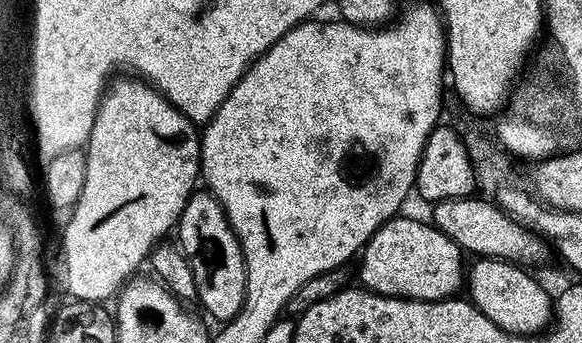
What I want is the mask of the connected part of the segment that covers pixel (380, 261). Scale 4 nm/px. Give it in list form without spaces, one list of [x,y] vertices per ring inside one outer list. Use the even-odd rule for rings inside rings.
[[[398,215],[393,217],[371,239],[359,254],[361,261],[361,281],[364,288],[371,290],[372,293],[382,293],[384,297],[406,297],[408,301],[444,301],[452,298],[457,288],[462,288],[463,282],[467,277],[466,262],[461,262],[463,250],[439,231],[436,225],[428,220],[416,221],[413,217]]]

